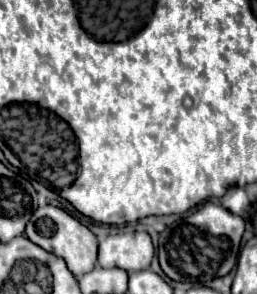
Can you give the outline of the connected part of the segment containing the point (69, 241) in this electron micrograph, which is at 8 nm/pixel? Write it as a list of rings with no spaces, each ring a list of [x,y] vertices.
[[[56,206],[38,208],[26,226],[26,236],[28,236],[28,240],[32,240],[40,248],[44,248],[46,252],[52,252],[52,254],[64,258],[68,270],[76,278],[90,272],[96,264],[96,250],[98,250],[96,236],[86,226],[82,226],[76,218],[66,214],[62,208],[56,208]]]

